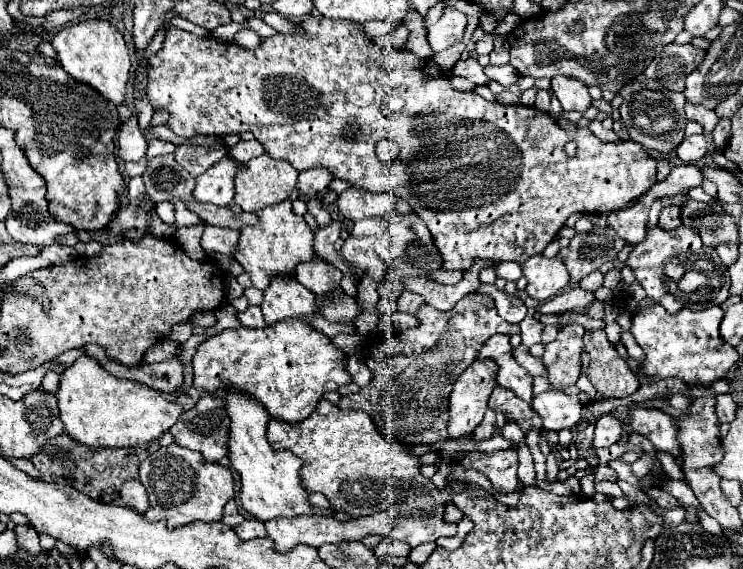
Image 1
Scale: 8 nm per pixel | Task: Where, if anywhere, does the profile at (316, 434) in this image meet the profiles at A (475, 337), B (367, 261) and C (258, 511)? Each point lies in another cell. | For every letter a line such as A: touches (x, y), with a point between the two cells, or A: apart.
A: touches (374, 424)
B: apart
C: touches (289, 451)

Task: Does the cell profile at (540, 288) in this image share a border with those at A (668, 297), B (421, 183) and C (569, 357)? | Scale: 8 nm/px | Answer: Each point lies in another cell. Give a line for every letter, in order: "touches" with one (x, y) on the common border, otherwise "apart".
A: apart
B: touches (530, 257)
C: apart

